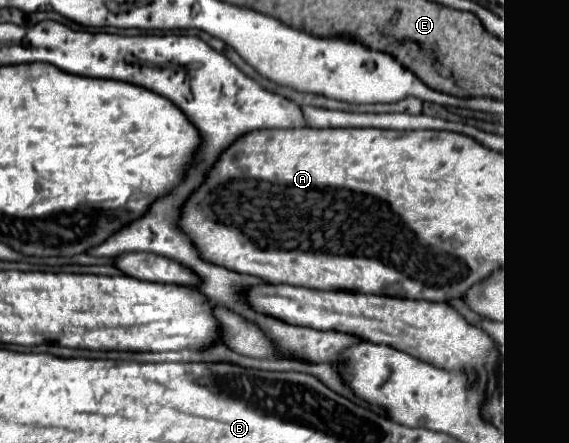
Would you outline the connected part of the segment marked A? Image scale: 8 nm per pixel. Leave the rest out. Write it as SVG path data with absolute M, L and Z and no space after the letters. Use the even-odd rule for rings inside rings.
M274 129L274 131L252 131L244 135L244 139L238 145L232 145L230 151L224 151L220 157L220 163L210 171L206 183L186 201L184 213L180 227L192 237L196 247L200 249L202 259L212 261L216 265L222 265L226 269L238 271L238 273L248 273L264 279L266 283L288 283L288 285L298 285L298 287L308 287L308 289L340 289L340 291L356 291L356 293L372 293L372 295L388 295L388 297L402 297L402 299L424 299L424 301L450 301L464 297L466 291L492 273L496 273L502 267L500 255L504 253L504 159L500 151L488 149L480 145L478 141L470 139L468 135L462 133L450 133L450 131L388 131L388 129Z

